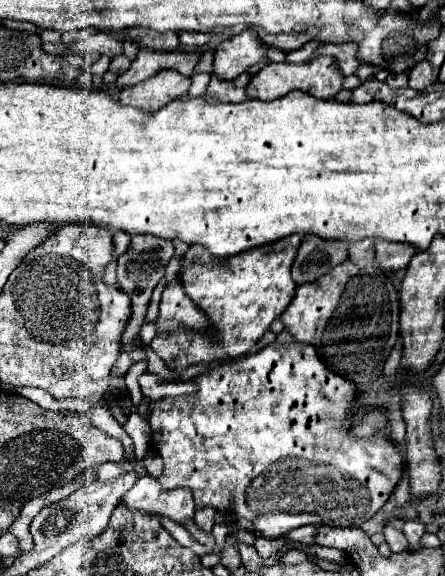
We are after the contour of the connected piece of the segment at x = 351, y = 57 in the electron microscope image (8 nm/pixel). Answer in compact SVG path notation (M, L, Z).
M341 43L341 45L321 45L313 55L313 57L319 57L319 55L331 55L331 57L337 57L337 67L341 67L341 73L345 75L355 75L355 71L359 69L361 61L357 59L357 43Z

